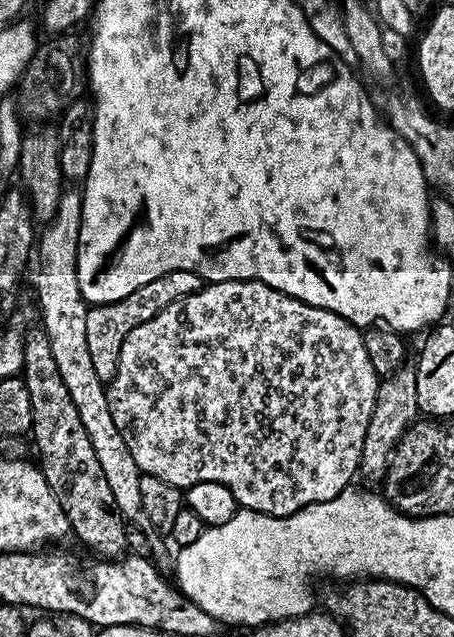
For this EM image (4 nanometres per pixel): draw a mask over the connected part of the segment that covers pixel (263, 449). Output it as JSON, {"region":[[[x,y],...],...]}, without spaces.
{"region":[[[213,281],[204,284],[203,288],[197,290],[196,293],[181,299],[177,303],[169,303],[169,307],[165,307],[165,311],[153,315],[153,319],[149,319],[149,323],[141,323],[141,327],[133,327],[133,331],[129,331],[129,335],[125,335],[125,343],[121,343],[121,355],[117,363],[117,371],[106,386],[106,393],[113,422],[117,425],[117,431],[125,439],[125,447],[129,447],[129,455],[133,455],[133,459],[137,459],[137,467],[140,473],[157,479],[165,479],[165,483],[176,485],[180,491],[186,491],[190,485],[196,485],[197,483],[221,483],[225,487],[229,487],[229,491],[233,491],[236,506],[252,509],[258,513],[267,513],[271,517],[288,517],[290,513],[304,509],[306,505],[325,503],[329,499],[333,499],[340,491],[348,488],[354,482],[351,480],[354,477],[356,479],[357,474],[360,472],[359,460],[361,459],[362,443],[365,441],[365,431],[368,430],[369,417],[373,415],[374,401],[377,399],[380,382],[381,378],[377,375],[377,371],[373,371],[373,363],[369,363],[369,354],[365,351],[360,326],[350,325],[345,319],[341,319],[341,315],[337,315],[333,311],[313,307],[301,299],[285,295],[260,281]]]}

